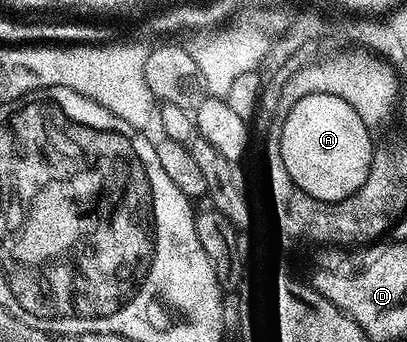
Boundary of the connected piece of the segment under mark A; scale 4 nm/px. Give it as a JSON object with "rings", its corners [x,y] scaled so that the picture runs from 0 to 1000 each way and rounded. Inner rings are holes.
{"rings":[[[811,272],[757,275],[732,298],[720,301],[710,342],[693,377],[690,450],[703,480],[703,500],[720,526],[725,547],[776,582],[821,594],[823,585],[870,567],[909,509],[919,421],[909,368],[889,357],[857,298]]]}

